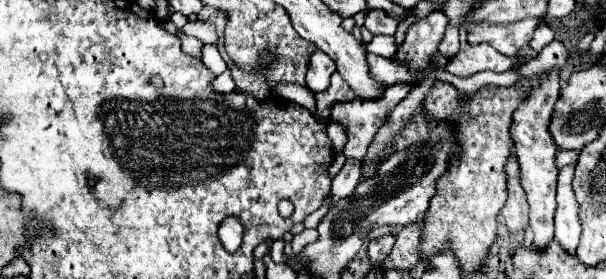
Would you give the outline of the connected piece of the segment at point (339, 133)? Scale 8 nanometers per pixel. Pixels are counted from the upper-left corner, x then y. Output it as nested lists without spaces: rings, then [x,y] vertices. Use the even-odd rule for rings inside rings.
[[[332,120],[332,124],[328,126],[328,136],[330,136],[330,140],[334,142],[334,152],[336,152],[336,156],[340,156],[344,144],[346,144],[346,136],[348,136],[344,124],[340,124],[338,120]]]

